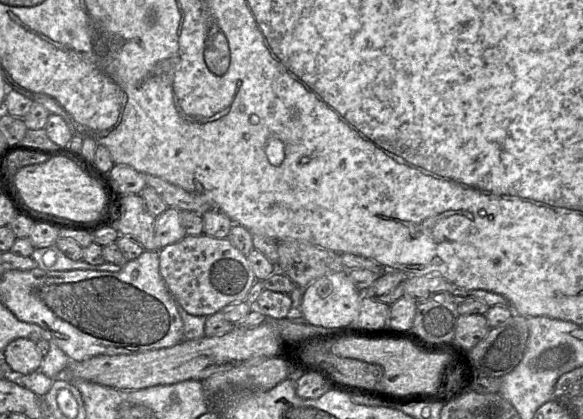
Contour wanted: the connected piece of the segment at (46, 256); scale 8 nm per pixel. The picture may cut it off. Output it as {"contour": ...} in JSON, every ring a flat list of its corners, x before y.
{"contour":[[55,245,43,248,35,248,31,257,36,261,40,269,46,271,65,271,73,269,100,270,100,271,119,271,122,265,110,262,93,265,84,260,75,261,68,258]]}

